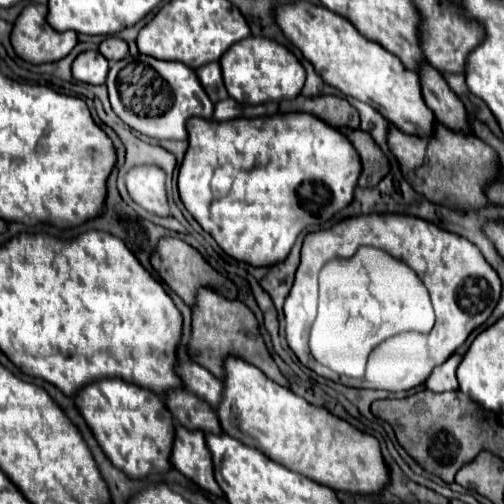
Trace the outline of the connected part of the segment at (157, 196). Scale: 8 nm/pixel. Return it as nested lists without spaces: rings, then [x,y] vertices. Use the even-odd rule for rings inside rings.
[[[153,164],[133,166],[125,176],[125,186],[131,198],[145,210],[169,216],[167,192],[165,192],[165,172]]]

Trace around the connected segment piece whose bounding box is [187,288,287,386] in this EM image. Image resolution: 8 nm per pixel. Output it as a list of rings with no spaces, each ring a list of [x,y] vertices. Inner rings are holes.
[[[199,288],[195,304],[191,306],[191,338],[187,342],[187,354],[191,356],[191,360],[205,366],[217,378],[223,378],[221,364],[225,354],[237,354],[239,358],[257,366],[261,372],[267,372],[267,376],[277,384],[287,386],[287,380],[283,378],[283,374],[279,372],[277,364],[265,348],[253,312],[243,302],[227,300],[209,288]]]

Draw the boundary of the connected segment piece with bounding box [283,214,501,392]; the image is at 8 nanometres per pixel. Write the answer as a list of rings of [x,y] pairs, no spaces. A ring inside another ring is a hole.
[[[365,214],[365,216],[353,216],[353,218],[347,218],[347,220],[339,222],[339,224],[335,224],[329,230],[321,230],[321,232],[313,232],[313,234],[305,236],[303,248],[301,248],[301,264],[297,268],[293,288],[291,288],[291,292],[289,292],[287,300],[285,300],[285,308],[283,308],[283,312],[285,312],[285,336],[287,336],[289,348],[295,352],[299,362],[305,364],[309,370],[313,370],[315,374],[327,378],[327,380],[333,380],[333,382],[339,382],[339,384],[345,384],[345,386],[351,386],[351,388],[405,392],[405,390],[421,386],[427,380],[427,376],[431,376],[431,370],[435,366],[443,364],[467,340],[467,336],[491,316],[491,312],[493,312],[493,308],[495,308],[495,304],[499,300],[499,294],[501,294],[501,280],[499,280],[497,272],[487,264],[487,260],[481,256],[479,248],[475,244],[471,244],[467,238],[451,234],[447,230],[441,230],[439,226],[429,224],[429,222],[425,222],[421,218],[415,218],[415,216],[403,216],[403,214]],[[361,246],[381,248],[381,250],[389,252],[391,256],[395,256],[395,258],[403,260],[405,264],[409,264],[415,270],[415,274],[421,278],[421,282],[427,286],[429,294],[431,294],[431,302],[433,302],[433,308],[435,308],[437,322],[435,322],[435,326],[433,326],[433,330],[429,334],[405,332],[405,334],[397,334],[393,338],[387,338],[383,344],[379,344],[371,352],[365,376],[355,380],[355,378],[337,376],[329,368],[321,366],[311,356],[309,346],[307,346],[307,338],[309,338],[309,330],[311,330],[311,324],[313,324],[315,312],[317,312],[317,274],[319,274],[319,270],[323,268],[323,264],[327,264],[327,260],[349,258]]]

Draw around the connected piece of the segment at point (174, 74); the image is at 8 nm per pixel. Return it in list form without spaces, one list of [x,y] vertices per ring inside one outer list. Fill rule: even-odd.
[[[143,54],[129,56],[111,66],[107,88],[113,112],[127,126],[155,140],[187,140],[189,118],[213,116],[213,102],[203,92],[195,70],[187,68],[185,64],[165,62]]]

